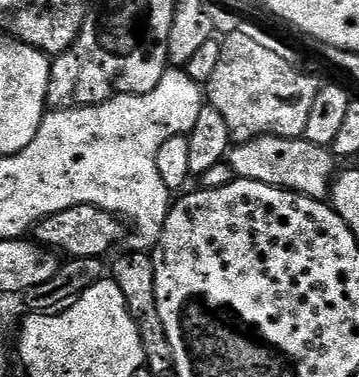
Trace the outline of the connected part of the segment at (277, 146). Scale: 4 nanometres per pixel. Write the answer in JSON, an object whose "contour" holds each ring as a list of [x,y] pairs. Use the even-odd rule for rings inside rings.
{"contour":[[[253,138],[250,142],[239,142],[228,155],[228,166],[234,169],[234,178],[256,180],[260,184],[279,186],[281,190],[290,190],[294,194],[303,194],[309,198],[326,200],[330,197],[330,188],[336,177],[334,162],[336,158],[325,146],[317,146],[300,138]]]}

